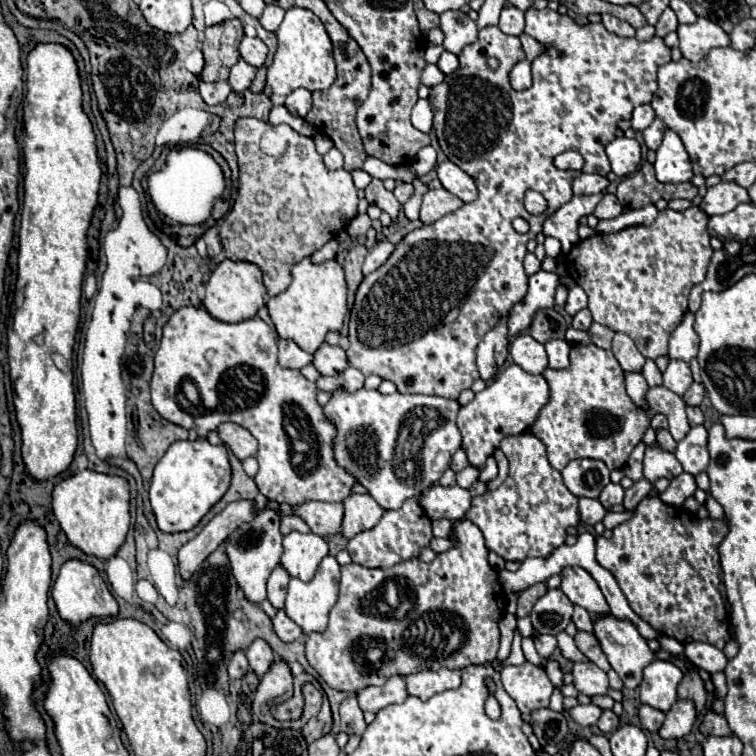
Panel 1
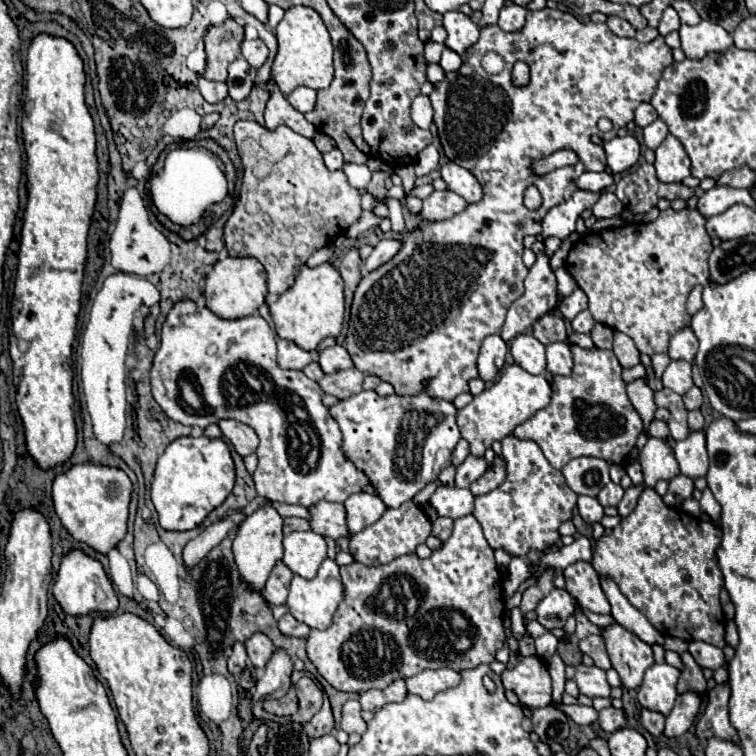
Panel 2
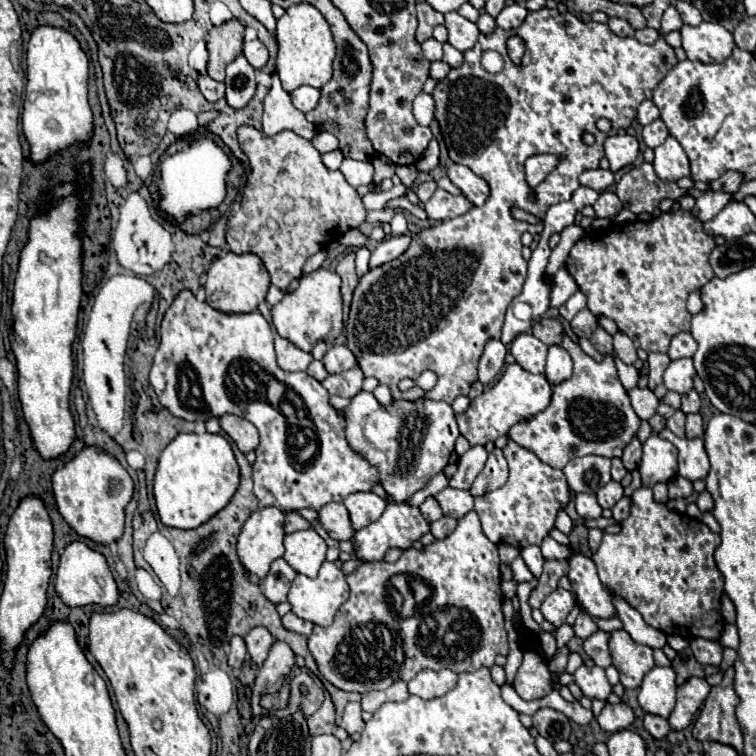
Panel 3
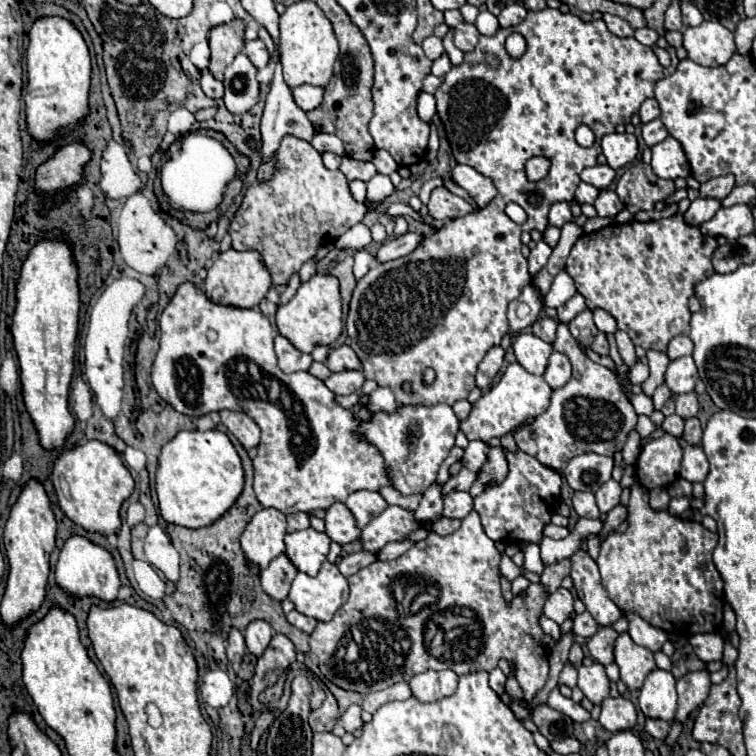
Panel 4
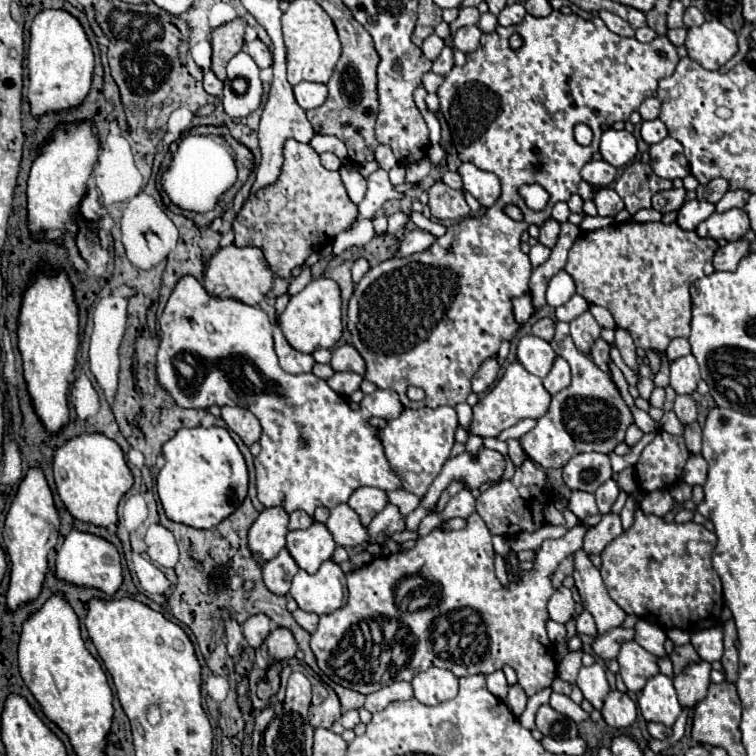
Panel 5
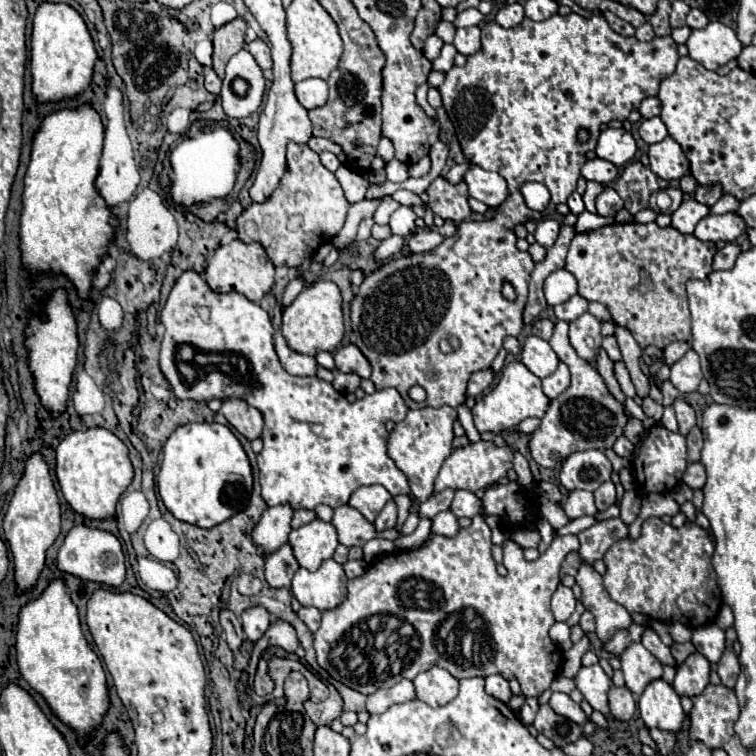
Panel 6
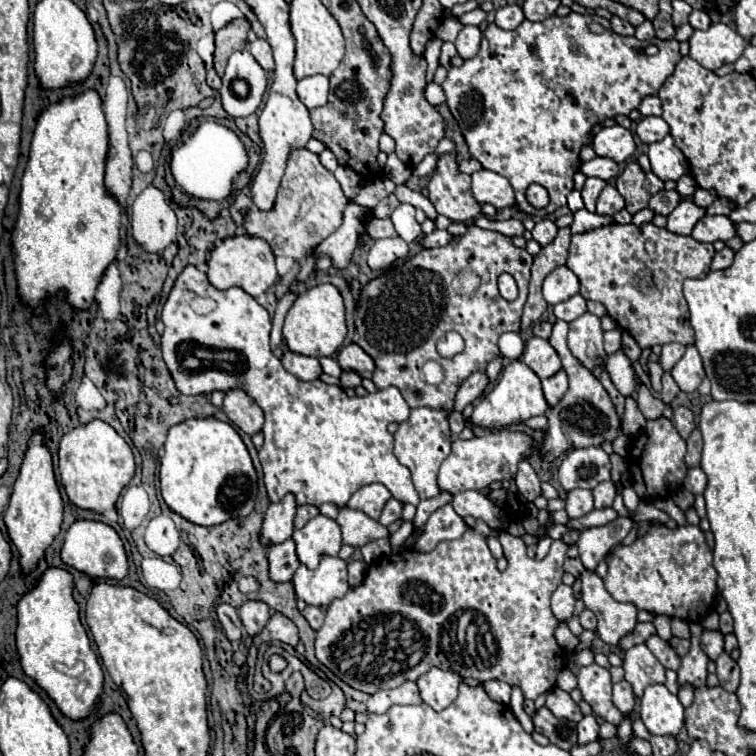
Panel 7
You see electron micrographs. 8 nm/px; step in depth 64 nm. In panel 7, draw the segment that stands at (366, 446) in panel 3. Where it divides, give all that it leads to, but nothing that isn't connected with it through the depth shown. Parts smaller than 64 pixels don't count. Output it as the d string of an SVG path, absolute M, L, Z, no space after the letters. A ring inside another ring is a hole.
M414 408L410 418L400 424L398 432L394 434L394 454L400 464L404 464L412 472L412 482L420 498L434 498L440 494L440 486L436 482L438 468L442 460L450 454L450 444L452 444L452 432L448 426L444 410L434 410L434 408Z

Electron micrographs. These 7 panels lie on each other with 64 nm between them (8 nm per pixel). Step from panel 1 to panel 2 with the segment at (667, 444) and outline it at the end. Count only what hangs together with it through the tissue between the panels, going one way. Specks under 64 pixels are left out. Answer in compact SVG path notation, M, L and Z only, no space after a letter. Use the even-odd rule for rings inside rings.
M652 420L650 422L650 426L648 426L648 434L650 436L654 436L654 438L664 438L664 440L668 440L672 446L674 446L674 440L672 440L672 436L670 436L670 430L668 430L668 424L664 422L664 420Z

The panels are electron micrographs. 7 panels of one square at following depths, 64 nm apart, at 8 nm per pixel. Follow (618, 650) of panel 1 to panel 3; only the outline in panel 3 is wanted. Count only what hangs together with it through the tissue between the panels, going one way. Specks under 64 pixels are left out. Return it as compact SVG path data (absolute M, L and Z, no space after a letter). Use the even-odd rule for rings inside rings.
M616 630L610 638L610 652L612 662L620 672L620 682L626 688L640 688L644 674L654 668L652 648L636 644L624 630Z

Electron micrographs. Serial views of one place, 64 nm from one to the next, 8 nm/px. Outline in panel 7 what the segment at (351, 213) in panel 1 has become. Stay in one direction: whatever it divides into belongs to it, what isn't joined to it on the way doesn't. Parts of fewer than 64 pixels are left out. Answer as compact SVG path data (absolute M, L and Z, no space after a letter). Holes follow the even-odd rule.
M300 148L290 152L288 156L286 174L282 178L274 210L250 210L246 216L246 232L264 238L272 246L276 256L304 260L324 238L328 238L342 224L342 212L346 204L348 198L344 196L334 174L320 164L314 152Z

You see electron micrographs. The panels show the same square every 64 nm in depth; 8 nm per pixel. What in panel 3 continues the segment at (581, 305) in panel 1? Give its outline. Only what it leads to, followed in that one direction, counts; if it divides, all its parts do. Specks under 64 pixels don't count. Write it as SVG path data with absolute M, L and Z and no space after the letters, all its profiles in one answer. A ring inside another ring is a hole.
M576 292L574 296L570 296L562 306L560 306L560 316L564 318L564 320L572 320L580 310L584 310L586 308L586 296L582 294L582 292Z

